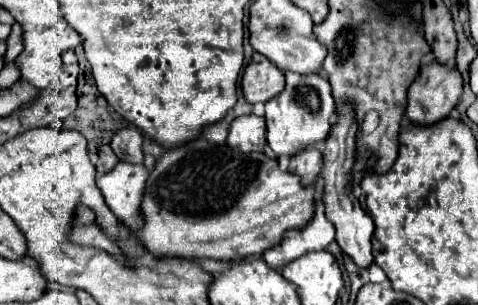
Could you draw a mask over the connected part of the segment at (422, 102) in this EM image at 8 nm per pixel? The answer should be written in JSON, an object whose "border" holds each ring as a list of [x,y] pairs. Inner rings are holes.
{"border":[[[442,64],[422,66],[418,78],[408,88],[406,116],[412,124],[432,126],[444,120],[462,94],[462,76]]]}

